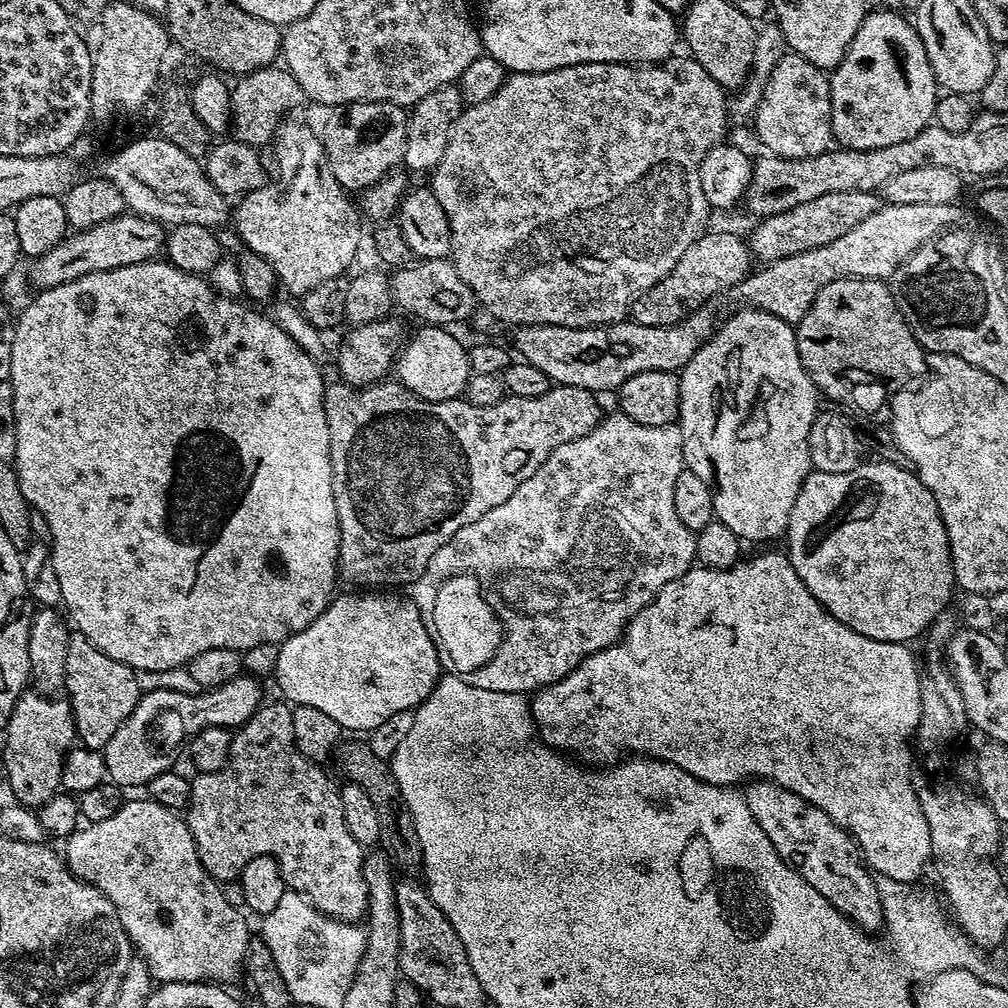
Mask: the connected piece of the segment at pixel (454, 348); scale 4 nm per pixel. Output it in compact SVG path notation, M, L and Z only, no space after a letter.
M424 326L421 332L411 333L395 365L394 372L399 383L411 390L418 398L430 402L446 402L463 397L472 367L468 361L468 348L460 345L456 336L451 336L444 326Z

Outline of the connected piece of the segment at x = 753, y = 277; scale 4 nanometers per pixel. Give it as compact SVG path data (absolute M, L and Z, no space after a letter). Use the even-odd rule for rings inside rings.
M925 202L925 204L915 206L884 204L877 212L870 214L870 218L858 222L858 226L854 226L854 230L850 230L847 234L842 234L842 238L830 242L830 246L818 246L818 250L790 254L790 258L782 258L772 264L764 264L760 266L760 269L757 267L755 270L749 271L740 283L730 289L730 296L740 300L736 302L741 305L761 308L764 312L774 314L774 318L795 326L802 318L806 318L806 310L810 310L814 298L818 298L818 294L826 286L830 286L830 282L845 280L851 276L858 276L861 280L887 281L894 274L894 270L898 270L898 266L902 262L906 262L906 258L910 258L910 254L917 252L927 240L934 239L945 230L971 225L973 209L971 207L969 207L970 209L963 208L962 205L963 203L960 202L954 204Z

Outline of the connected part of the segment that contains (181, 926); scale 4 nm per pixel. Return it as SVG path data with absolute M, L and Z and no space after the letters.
M151 798L143 799L129 799L118 814L106 818L106 822L77 827L67 837L65 844L68 845L62 848L68 868L110 898L133 949L148 961L153 981L165 984L228 982L224 980L234 979L239 972L241 975L242 965L248 959L250 933L244 921L245 913L220 893L221 885L202 866L187 819Z

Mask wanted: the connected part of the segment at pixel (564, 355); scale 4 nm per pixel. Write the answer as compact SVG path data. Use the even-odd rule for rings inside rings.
M715 303L695 308L685 320L670 326L642 326L635 322L605 324L598 328L567 328L549 324L517 324L511 329L515 351L538 366L557 385L578 386L603 394L618 390L626 378L642 370L679 373L718 327Z

